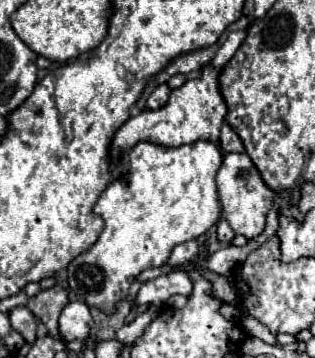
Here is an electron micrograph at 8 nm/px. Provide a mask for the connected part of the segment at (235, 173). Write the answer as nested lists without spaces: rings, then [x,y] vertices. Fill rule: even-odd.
[[[226,153],[222,167],[218,169],[218,175],[216,175],[216,185],[218,185],[218,195],[220,195],[222,217],[234,229],[234,233],[244,235],[246,239],[258,237],[266,227],[266,215],[272,207],[274,191],[264,183],[252,159],[246,153]]]

